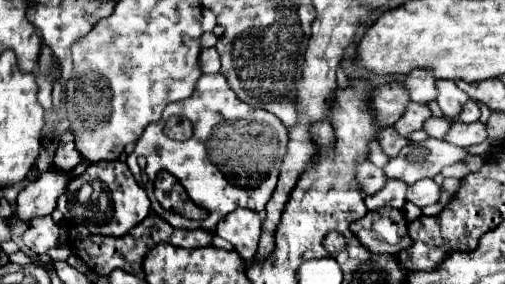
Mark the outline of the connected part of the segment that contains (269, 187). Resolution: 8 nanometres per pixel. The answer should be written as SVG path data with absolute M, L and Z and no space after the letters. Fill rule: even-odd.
M202 74L196 84L196 92L188 100L168 104L162 120L156 124L148 124L144 136L136 142L136 148L128 156L126 164L136 182L148 192L148 198L152 200L152 210L158 216L162 216L174 227L187 230L206 228L212 232L218 220L222 220L228 212L234 212L236 208L250 208L256 212L264 210L276 188L280 164L286 154L286 144L288 128L280 120L276 120L274 114L260 108L256 110L246 102L240 102L222 74ZM172 114L186 116L194 124L194 134L190 140L176 142L164 136L162 122L166 122ZM156 146L160 146L160 152L156 152ZM138 156L146 158L144 170L140 170L138 166ZM162 170L170 172L184 186L190 200L198 208L206 210L208 218L188 219L164 210L158 204L158 200L154 198L154 180Z

